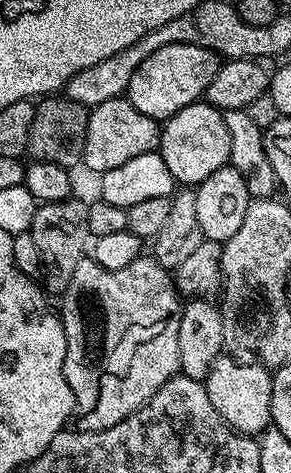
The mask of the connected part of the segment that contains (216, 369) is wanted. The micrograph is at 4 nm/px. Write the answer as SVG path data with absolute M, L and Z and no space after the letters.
M222 354L214 362L208 375L206 387L214 410L222 417L233 432L259 434L272 424L272 378L273 373L259 362L239 364L231 355Z

